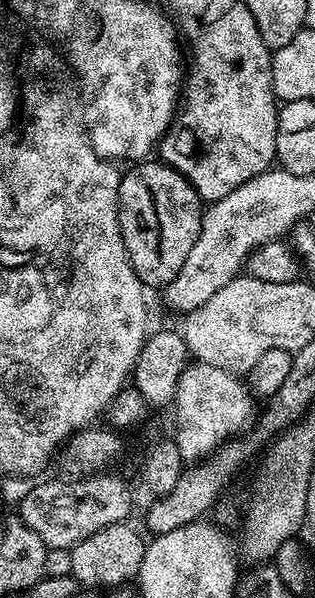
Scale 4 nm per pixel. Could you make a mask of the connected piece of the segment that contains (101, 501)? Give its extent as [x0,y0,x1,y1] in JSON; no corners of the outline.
[18,473,131,548]

